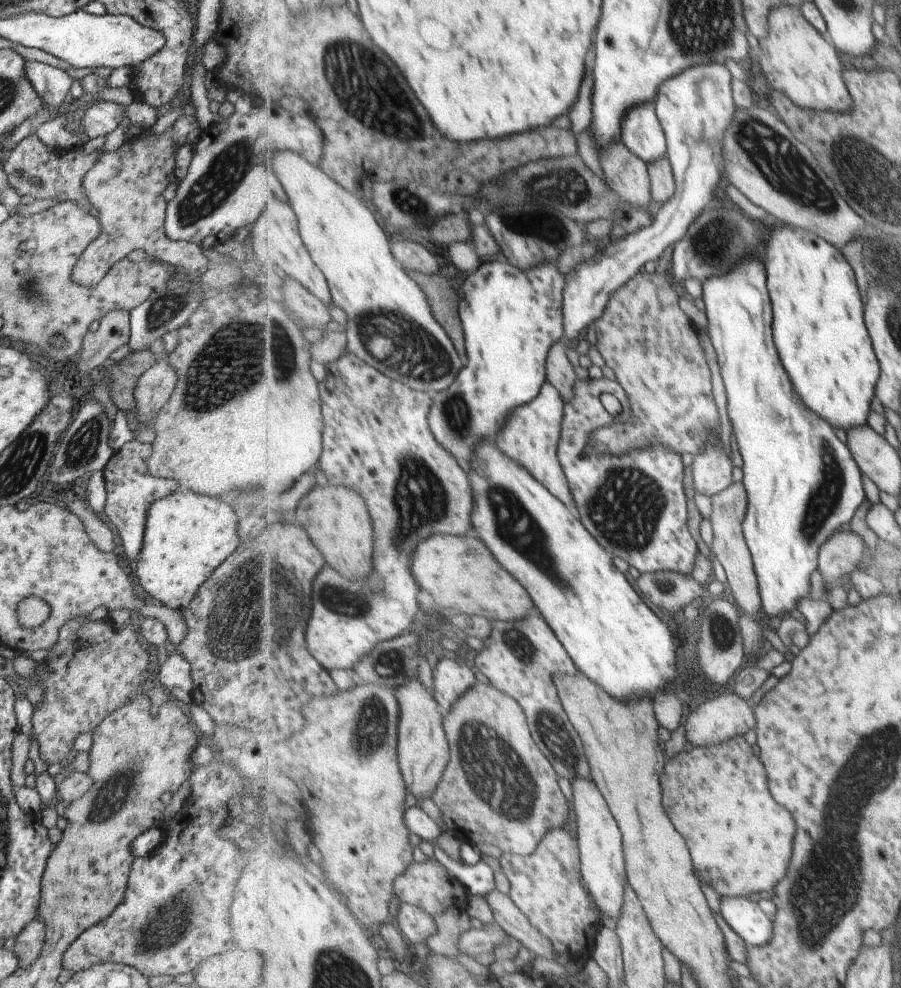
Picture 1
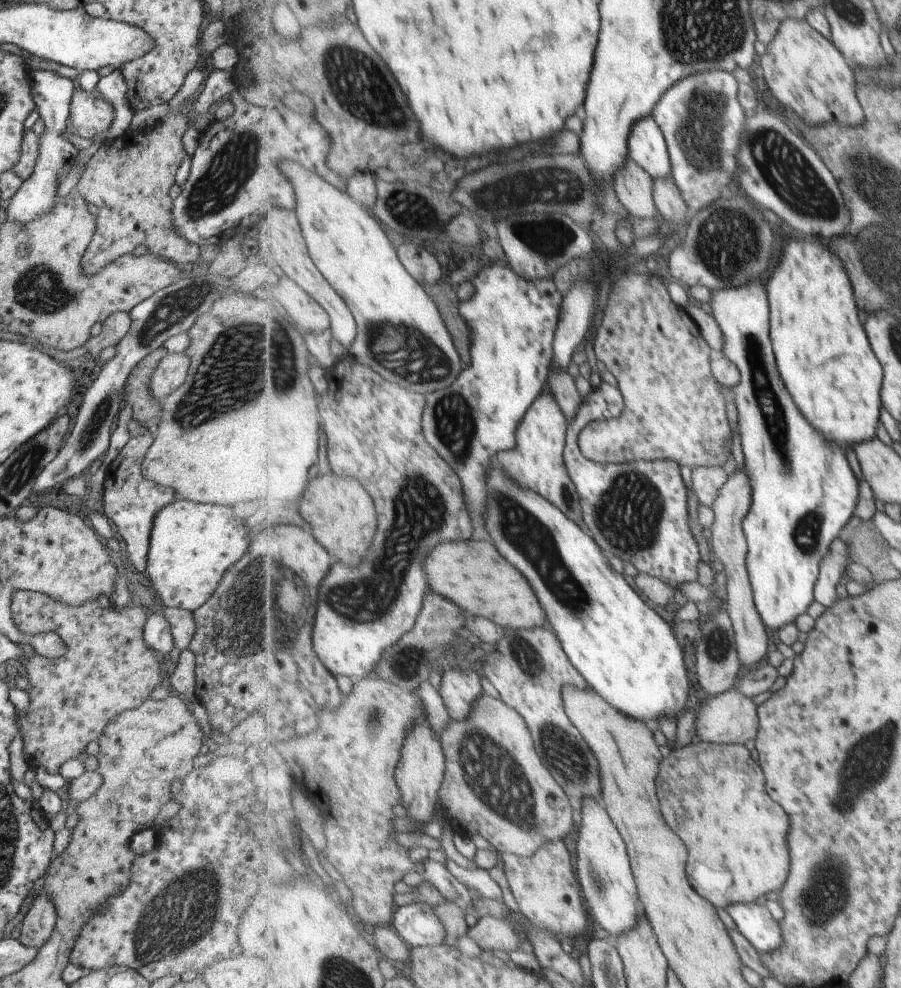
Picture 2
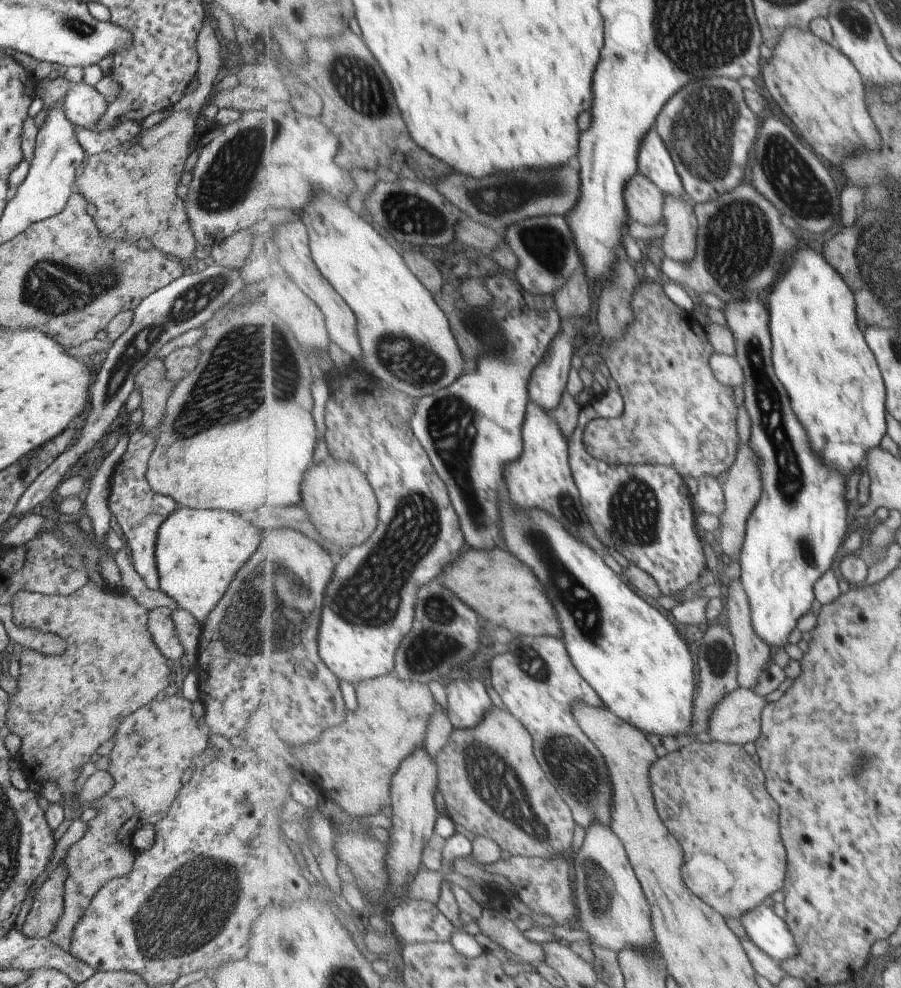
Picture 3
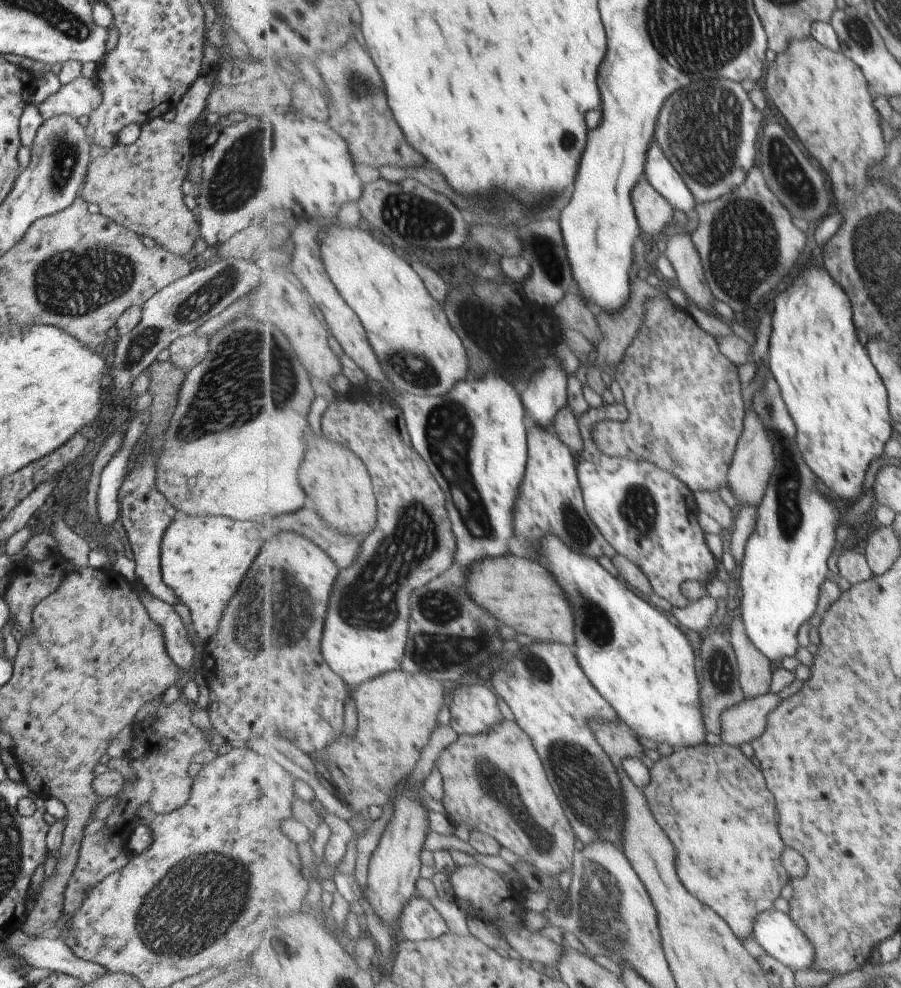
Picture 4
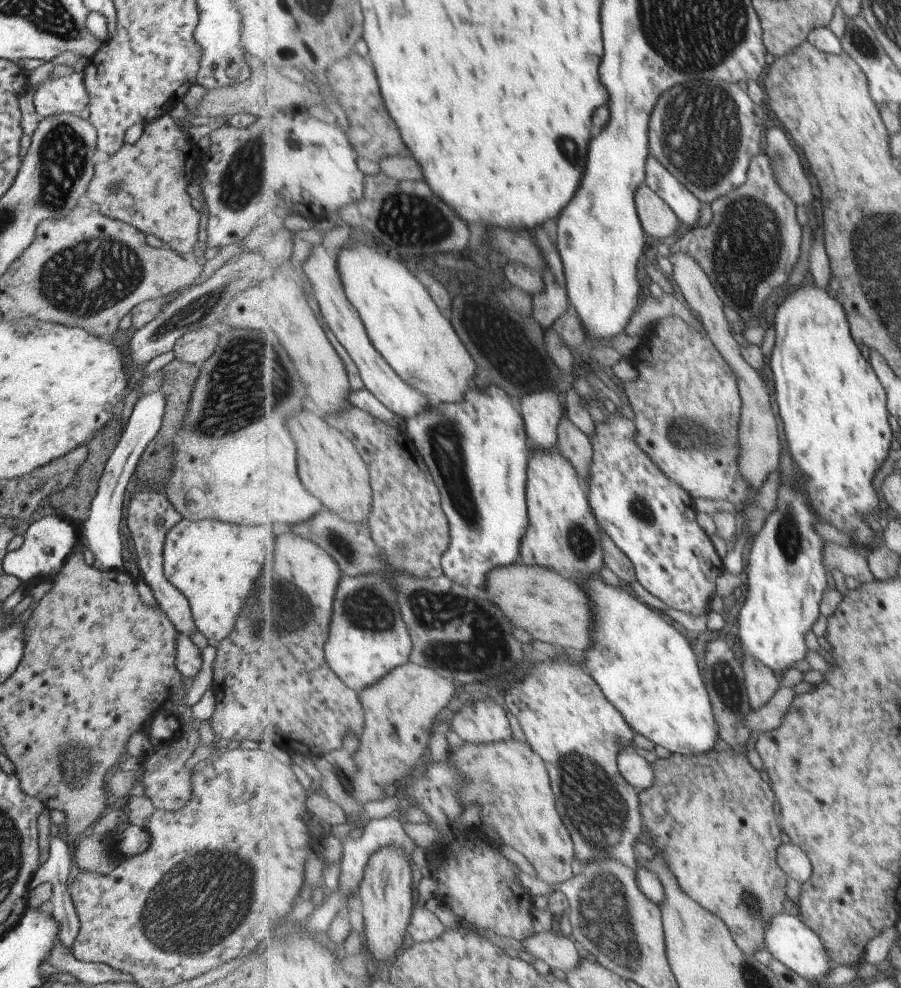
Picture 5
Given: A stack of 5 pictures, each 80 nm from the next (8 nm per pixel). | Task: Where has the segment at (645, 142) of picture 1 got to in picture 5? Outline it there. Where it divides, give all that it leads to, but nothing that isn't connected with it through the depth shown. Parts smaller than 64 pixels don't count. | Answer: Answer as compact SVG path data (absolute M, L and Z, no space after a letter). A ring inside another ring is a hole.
M655 156L647 162L646 184L673 208L683 226L698 229L699 212L703 203L691 193Z

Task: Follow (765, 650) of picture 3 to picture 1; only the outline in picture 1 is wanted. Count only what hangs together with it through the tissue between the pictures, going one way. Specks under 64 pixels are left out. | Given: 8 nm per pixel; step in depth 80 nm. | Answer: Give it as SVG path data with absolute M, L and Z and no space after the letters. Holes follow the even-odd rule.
M744 481L733 483L727 490L716 494L711 498L711 520L714 528L714 543L710 551L711 555L723 566L727 585L730 587L734 601L740 608L740 627L744 636L746 653L754 654L761 648L761 618L763 612L760 584L754 567L751 549L744 535L744 518L748 509L748 492Z

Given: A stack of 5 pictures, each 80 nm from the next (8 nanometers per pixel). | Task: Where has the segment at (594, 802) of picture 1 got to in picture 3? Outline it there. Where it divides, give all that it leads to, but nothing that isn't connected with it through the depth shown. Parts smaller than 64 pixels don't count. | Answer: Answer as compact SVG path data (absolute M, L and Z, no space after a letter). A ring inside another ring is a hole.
M595 819L585 830L583 844L573 860L579 910L574 927L588 932L588 943L609 947L617 953L625 947L633 947L642 953L661 951L654 933L646 892L619 835L601 819Z

